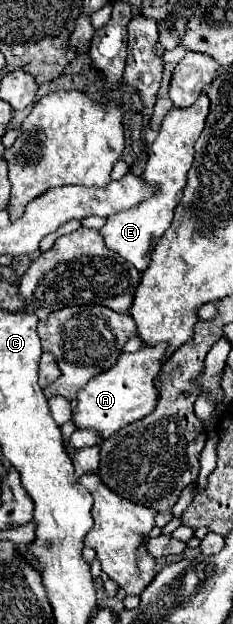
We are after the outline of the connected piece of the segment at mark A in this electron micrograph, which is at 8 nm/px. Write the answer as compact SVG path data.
M165 344L143 346L133 354L123 352L109 370L93 376L87 382L87 386L77 390L77 396L71 402L71 410L73 410L71 422L75 424L75 428L93 430L103 440L107 440L111 434L115 434L123 426L151 414L153 408L157 406L157 390L153 386L153 380L161 370L163 352L165 352Z

